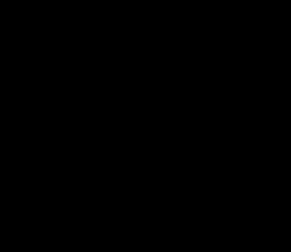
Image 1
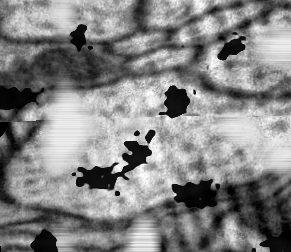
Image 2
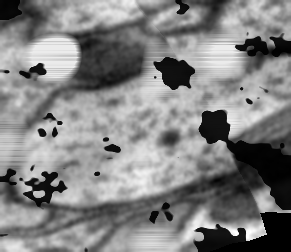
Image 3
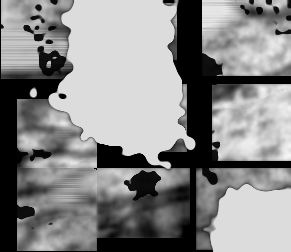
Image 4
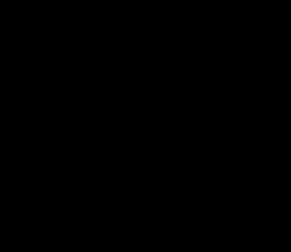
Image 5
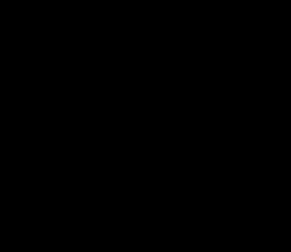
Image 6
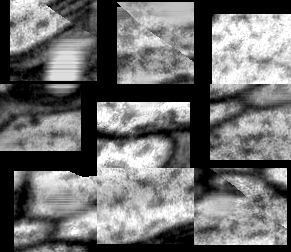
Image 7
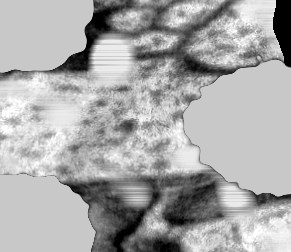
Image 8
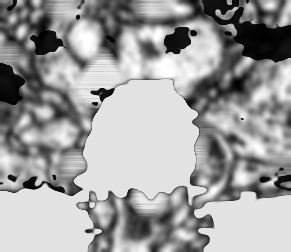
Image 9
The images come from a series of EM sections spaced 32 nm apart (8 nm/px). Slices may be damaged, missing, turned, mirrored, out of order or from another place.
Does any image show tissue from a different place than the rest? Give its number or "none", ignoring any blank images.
9

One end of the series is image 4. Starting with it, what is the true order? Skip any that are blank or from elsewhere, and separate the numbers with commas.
4, 2, 7, 8, 3

